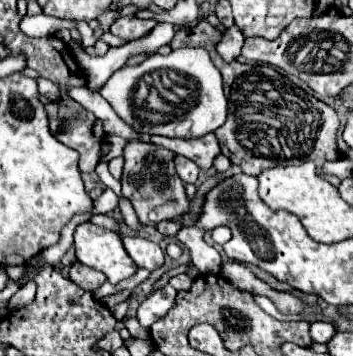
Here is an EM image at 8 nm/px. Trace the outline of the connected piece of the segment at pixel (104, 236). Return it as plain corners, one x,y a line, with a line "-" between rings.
91,222
77,226
75,250
81,264
103,272
111,284
119,284
139,270
131,256
125,252
119,234
99,228

